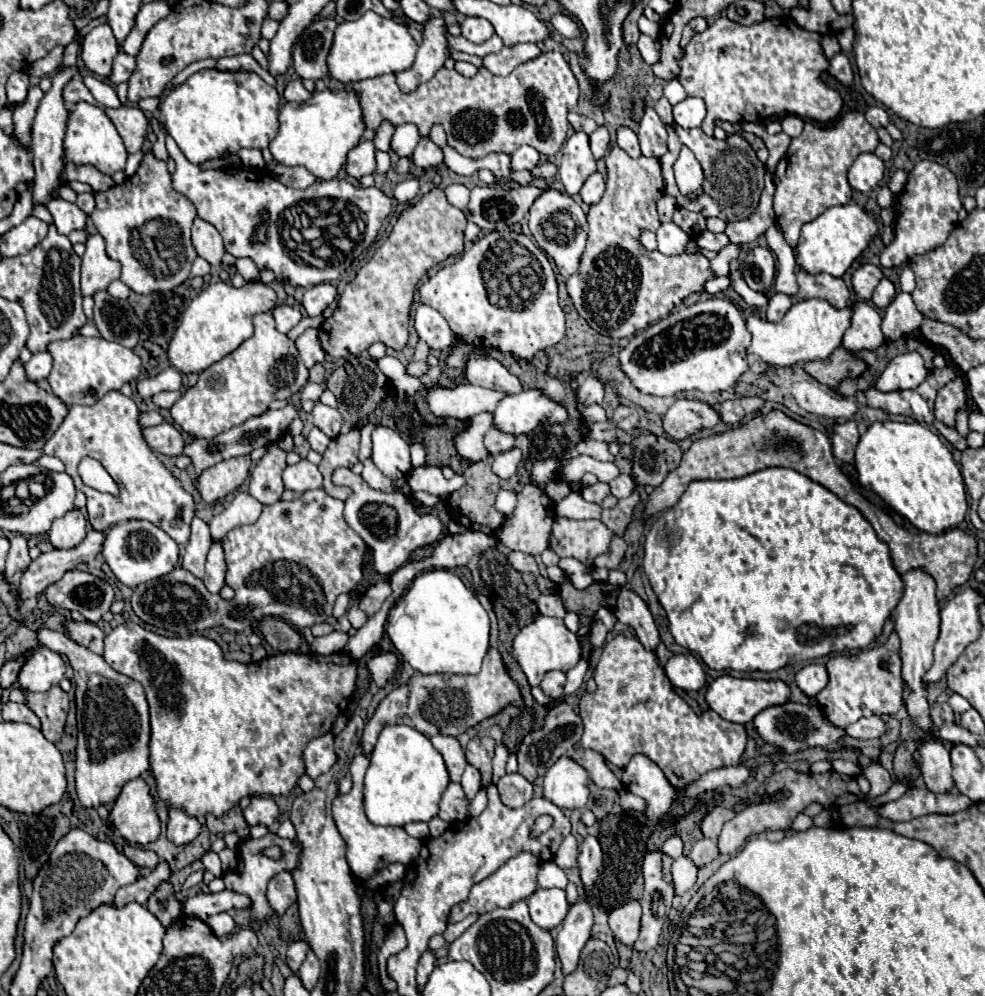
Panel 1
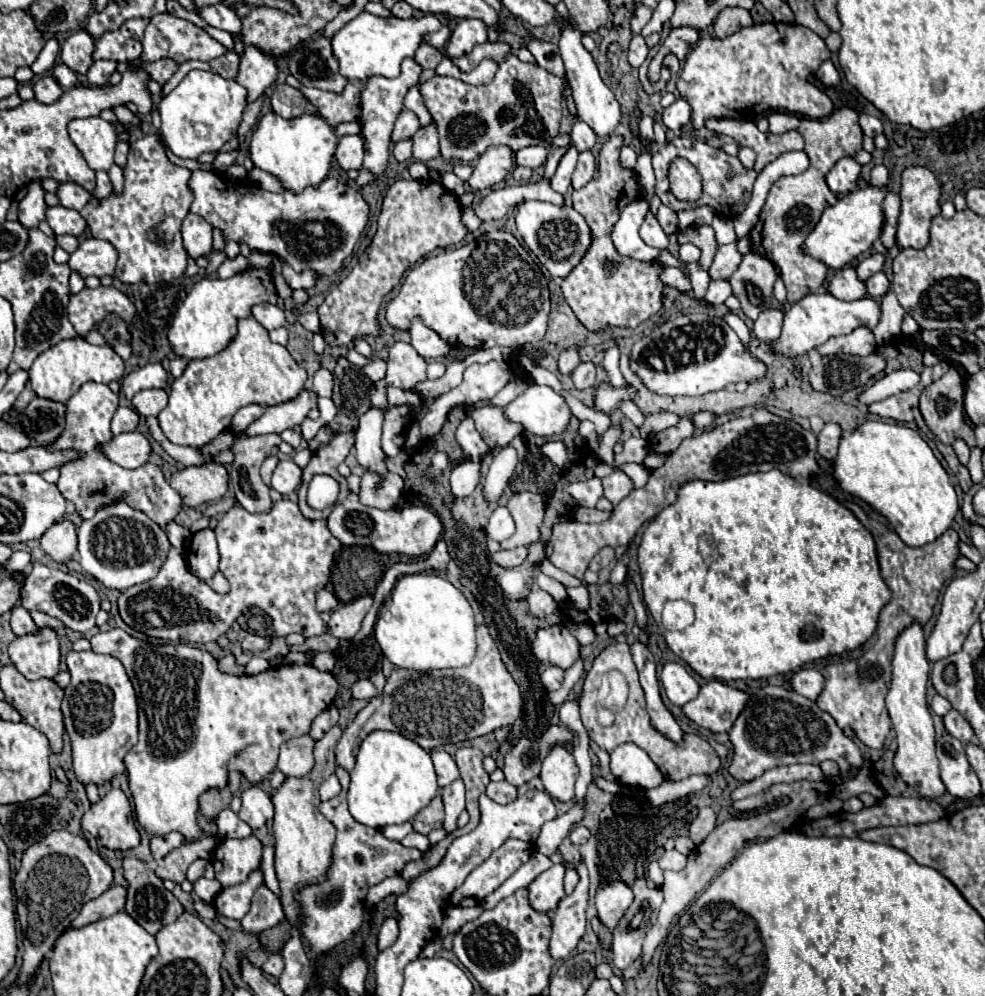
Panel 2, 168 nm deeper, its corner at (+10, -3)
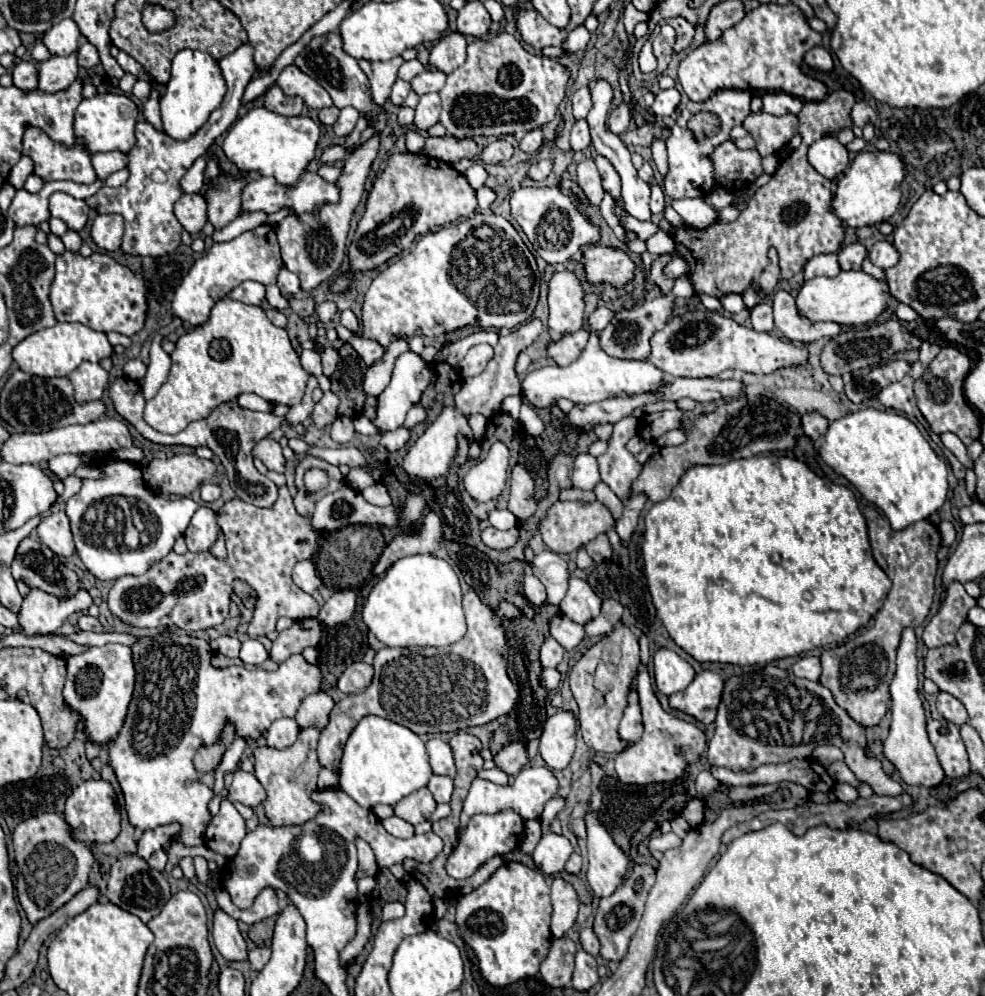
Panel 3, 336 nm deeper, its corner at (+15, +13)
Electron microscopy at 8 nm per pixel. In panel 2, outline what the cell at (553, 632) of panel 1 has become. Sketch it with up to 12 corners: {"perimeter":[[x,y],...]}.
{"perimeter":[[564,624],[538,630],[532,652],[540,664],[568,670],[580,644]]}

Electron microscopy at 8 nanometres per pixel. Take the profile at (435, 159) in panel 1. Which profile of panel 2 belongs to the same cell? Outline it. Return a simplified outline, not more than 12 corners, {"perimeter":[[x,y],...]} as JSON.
{"perimeter":[[436,122],[412,136],[414,158],[428,162],[440,156]]}

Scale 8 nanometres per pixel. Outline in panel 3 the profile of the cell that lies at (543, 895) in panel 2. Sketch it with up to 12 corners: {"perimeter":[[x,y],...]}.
{"perimeter":[[549,832],[537,844],[533,862],[545,876],[563,870],[573,846]]}

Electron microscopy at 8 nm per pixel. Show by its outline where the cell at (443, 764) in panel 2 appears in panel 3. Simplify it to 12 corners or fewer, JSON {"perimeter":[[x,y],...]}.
{"perimeter":[[441,738],[427,740],[435,774],[455,776],[453,752]]}

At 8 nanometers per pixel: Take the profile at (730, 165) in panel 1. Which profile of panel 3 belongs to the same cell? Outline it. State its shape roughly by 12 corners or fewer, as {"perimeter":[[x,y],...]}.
{"perimeter":[[713,150],[715,182],[731,194],[763,174],[757,150]]}

